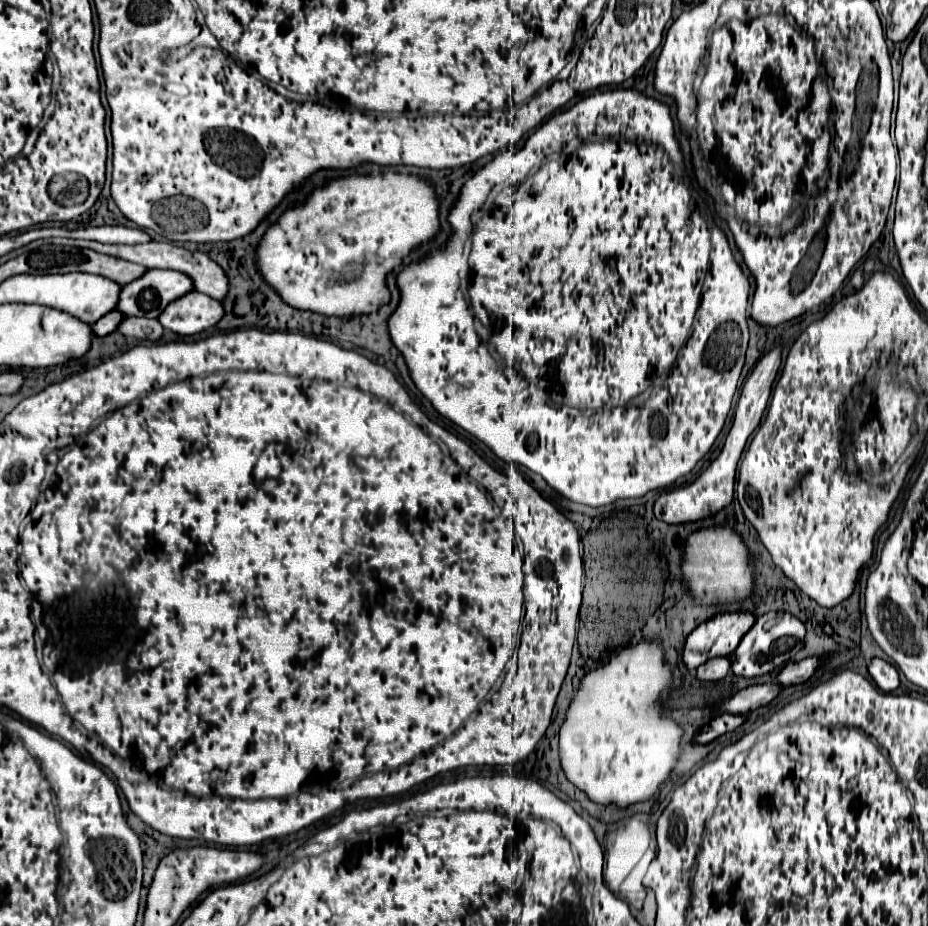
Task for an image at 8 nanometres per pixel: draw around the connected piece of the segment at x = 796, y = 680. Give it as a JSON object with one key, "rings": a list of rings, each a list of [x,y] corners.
{"rings":[[[805,658],[801,662],[789,662],[779,674],[777,674],[777,684],[781,686],[791,686],[791,684],[801,684],[811,678],[815,668],[819,666],[817,658]]]}

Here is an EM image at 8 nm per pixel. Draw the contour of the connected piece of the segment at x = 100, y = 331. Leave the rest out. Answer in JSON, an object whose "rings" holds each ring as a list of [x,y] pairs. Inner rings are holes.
{"rings":[[[113,310],[113,312],[105,314],[103,318],[99,318],[95,324],[91,324],[91,332],[93,332],[95,336],[107,336],[107,334],[111,334],[111,332],[115,330],[115,326],[117,326],[117,322],[119,322],[121,318],[123,318],[123,316],[121,316],[117,310]]]}

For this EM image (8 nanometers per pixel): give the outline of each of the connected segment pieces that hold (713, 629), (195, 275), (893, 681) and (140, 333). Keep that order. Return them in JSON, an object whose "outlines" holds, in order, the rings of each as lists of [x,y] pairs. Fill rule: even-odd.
{"outlines":[[[[725,612],[699,624],[685,642],[683,664],[687,670],[695,670],[717,656],[729,656],[743,634],[753,626],[755,616],[749,612]]],[[[69,240],[69,246],[75,248],[91,248],[95,252],[101,254],[109,254],[127,262],[135,262],[141,264],[145,268],[169,268],[169,270],[177,270],[187,274],[193,280],[193,288],[215,298],[215,300],[223,300],[223,294],[227,294],[227,276],[223,274],[223,270],[219,270],[219,266],[215,262],[211,262],[211,258],[207,258],[207,254],[203,252],[187,252],[185,248],[179,248],[171,242],[147,242],[147,244],[137,244],[137,246],[117,246],[117,244],[99,244],[99,242],[87,242],[87,240]]],[[[873,658],[871,664],[867,666],[867,670],[869,670],[869,674],[879,690],[893,692],[899,686],[899,672],[893,664],[889,664],[881,658]]],[[[123,318],[117,326],[123,336],[135,336],[139,340],[159,340],[163,336],[163,326],[159,320],[149,318]]]]}

